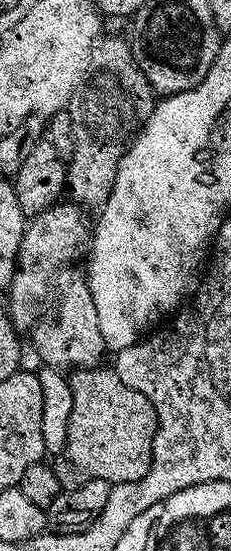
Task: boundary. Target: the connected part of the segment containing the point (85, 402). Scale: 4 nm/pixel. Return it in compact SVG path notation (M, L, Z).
M112 367L78 368L68 373L67 379L71 386L71 418L67 422L67 442L61 452L56 453L51 467L55 478L59 478L62 489L78 488L83 482L102 480L108 484L126 484L139 482L147 470L151 470L153 457L153 439L157 433L157 415L155 406L139 390L131 390L119 378Z

